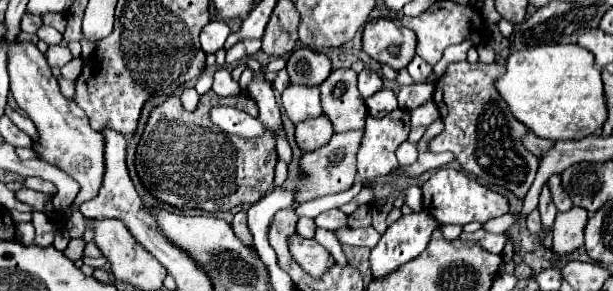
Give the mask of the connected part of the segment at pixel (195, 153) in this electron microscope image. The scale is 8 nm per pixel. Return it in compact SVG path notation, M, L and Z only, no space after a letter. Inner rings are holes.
M214 91L202 95L200 107L194 113L184 111L180 105L180 99L176 95L168 97L164 103L156 105L150 111L150 117L146 121L142 139L136 147L136 171L138 177L160 203L172 205L176 209L202 209L208 213L216 211L230 211L236 205L250 205L262 199L270 189L274 181L274 165L276 165L276 139L268 131L268 135L262 135L260 139L240 139L238 135L228 135L220 131L210 121L210 109L214 105L230 105L246 113L258 113L256 103L248 95L234 95L234 97L220 97Z

